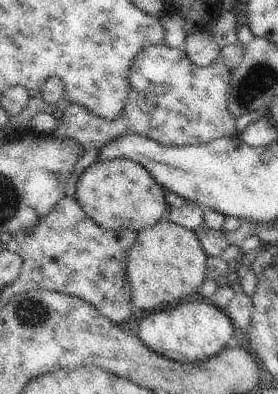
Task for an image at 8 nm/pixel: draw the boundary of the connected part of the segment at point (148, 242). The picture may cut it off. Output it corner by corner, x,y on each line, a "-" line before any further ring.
170,219
160,220
151,227
139,230
125,260
125,271
131,286
131,300
135,311
158,311
184,302
190,294
198,292
204,280
207,280
208,257
195,231

